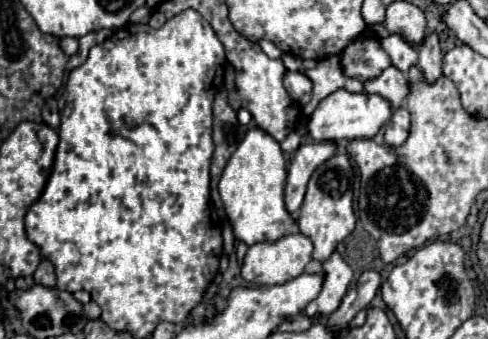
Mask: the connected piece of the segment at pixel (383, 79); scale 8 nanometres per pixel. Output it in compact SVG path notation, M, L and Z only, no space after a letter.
M394 65L384 69L376 79L368 79L362 85L368 93L384 95L384 99L388 99L394 109L398 109L408 95L408 77Z

